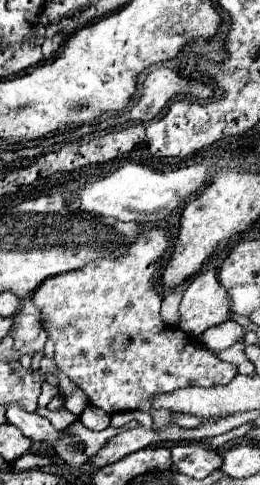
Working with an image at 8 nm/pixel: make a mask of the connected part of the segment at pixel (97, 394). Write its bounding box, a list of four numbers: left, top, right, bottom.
[32,227,238,429]

